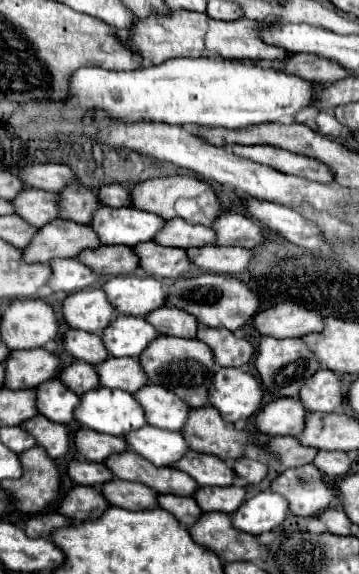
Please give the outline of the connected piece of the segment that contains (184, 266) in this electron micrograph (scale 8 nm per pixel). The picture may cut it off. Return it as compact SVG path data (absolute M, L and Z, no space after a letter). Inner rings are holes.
M151 240L135 246L135 250L139 250L139 258L143 258L141 270L151 276L177 280L193 272L193 262L183 248L167 248Z

